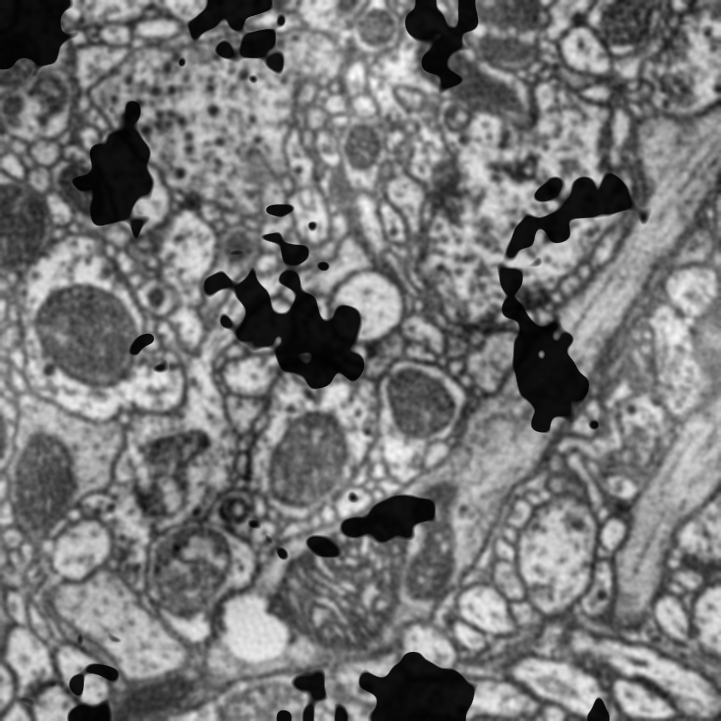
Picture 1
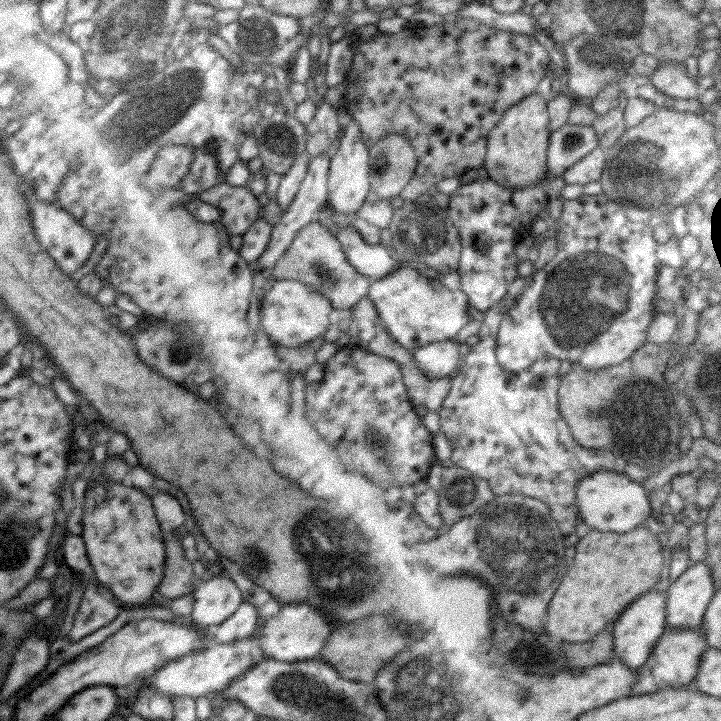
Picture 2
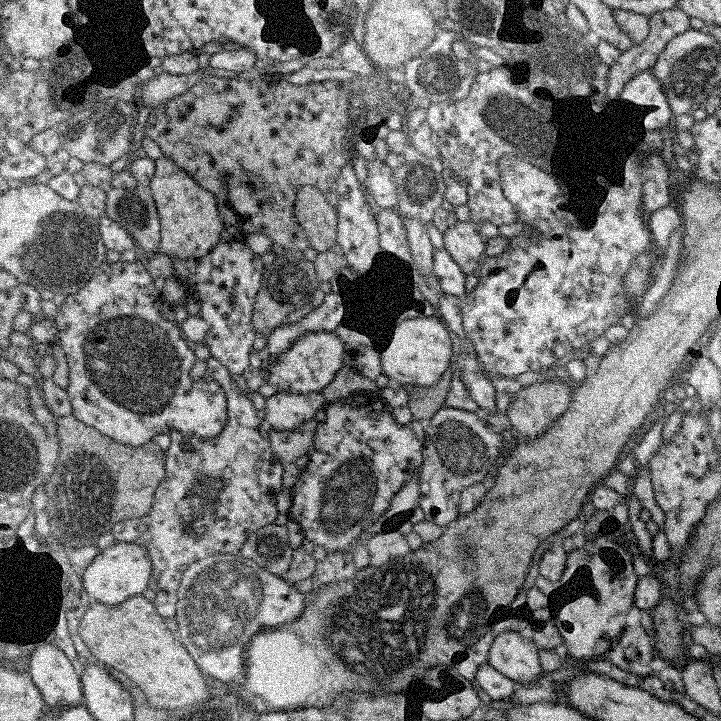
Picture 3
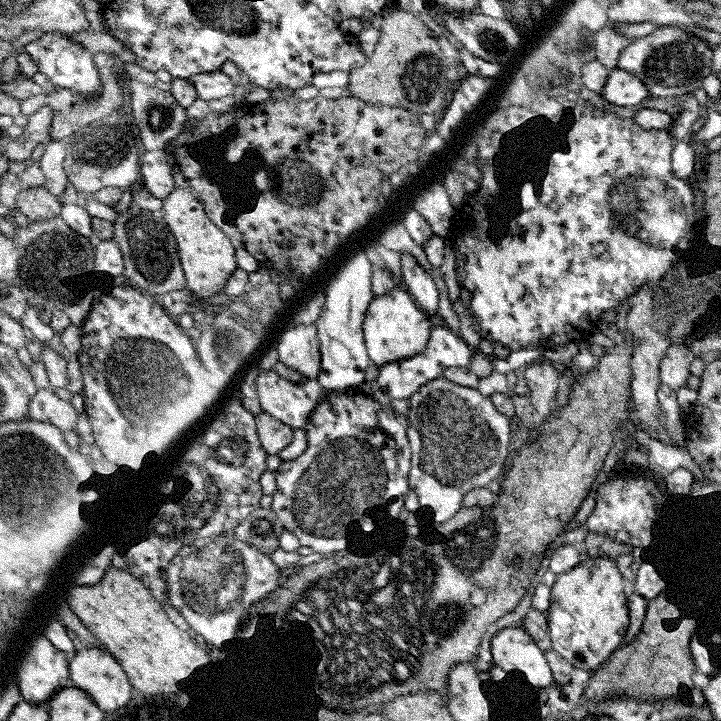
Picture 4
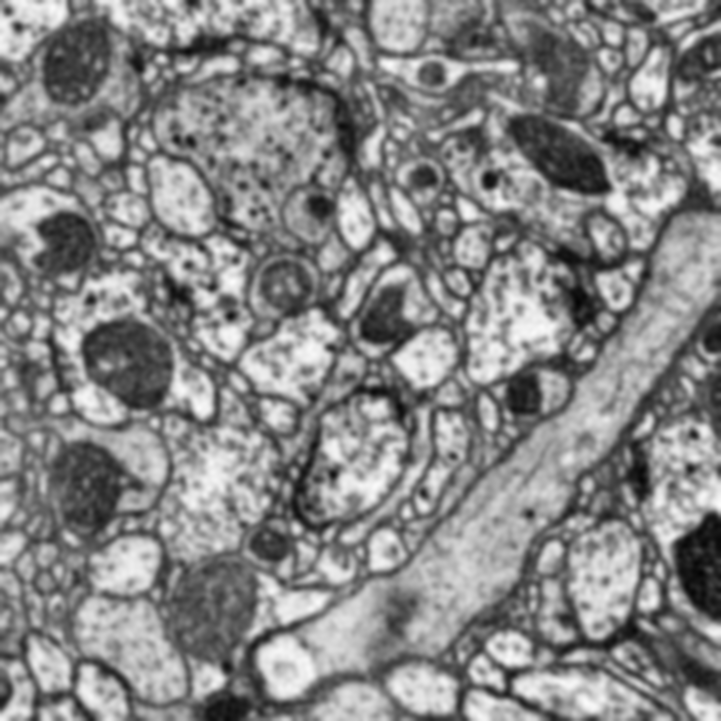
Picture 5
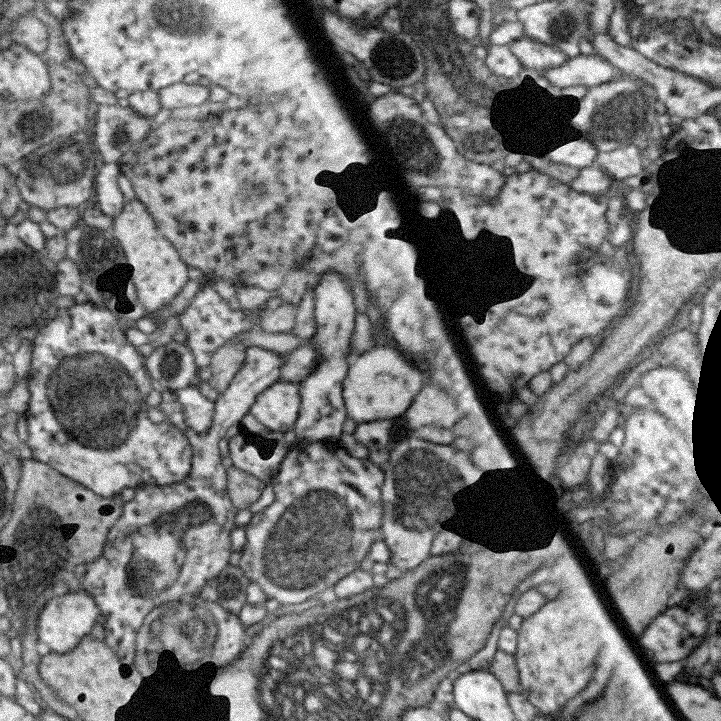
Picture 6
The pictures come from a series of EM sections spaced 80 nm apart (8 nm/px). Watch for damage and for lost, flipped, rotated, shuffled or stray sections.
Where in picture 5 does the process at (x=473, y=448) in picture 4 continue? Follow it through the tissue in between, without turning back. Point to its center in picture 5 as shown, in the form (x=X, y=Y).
(x=452, y=437)

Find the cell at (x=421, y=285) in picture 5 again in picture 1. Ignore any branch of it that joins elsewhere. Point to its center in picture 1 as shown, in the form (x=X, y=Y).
(x=324, y=277)

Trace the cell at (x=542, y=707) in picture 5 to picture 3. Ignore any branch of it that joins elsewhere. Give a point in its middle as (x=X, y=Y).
(x=633, y=709)

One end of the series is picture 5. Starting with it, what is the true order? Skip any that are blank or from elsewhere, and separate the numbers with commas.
5, 2, 3, 1, 6, 4

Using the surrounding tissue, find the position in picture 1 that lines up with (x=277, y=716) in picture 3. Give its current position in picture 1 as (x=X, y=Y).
(x=250, y=679)

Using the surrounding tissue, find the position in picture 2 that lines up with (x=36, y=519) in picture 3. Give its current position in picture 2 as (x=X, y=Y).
(x=692, y=444)

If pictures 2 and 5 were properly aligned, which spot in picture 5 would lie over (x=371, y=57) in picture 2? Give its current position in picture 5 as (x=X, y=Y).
(x=322, y=106)

